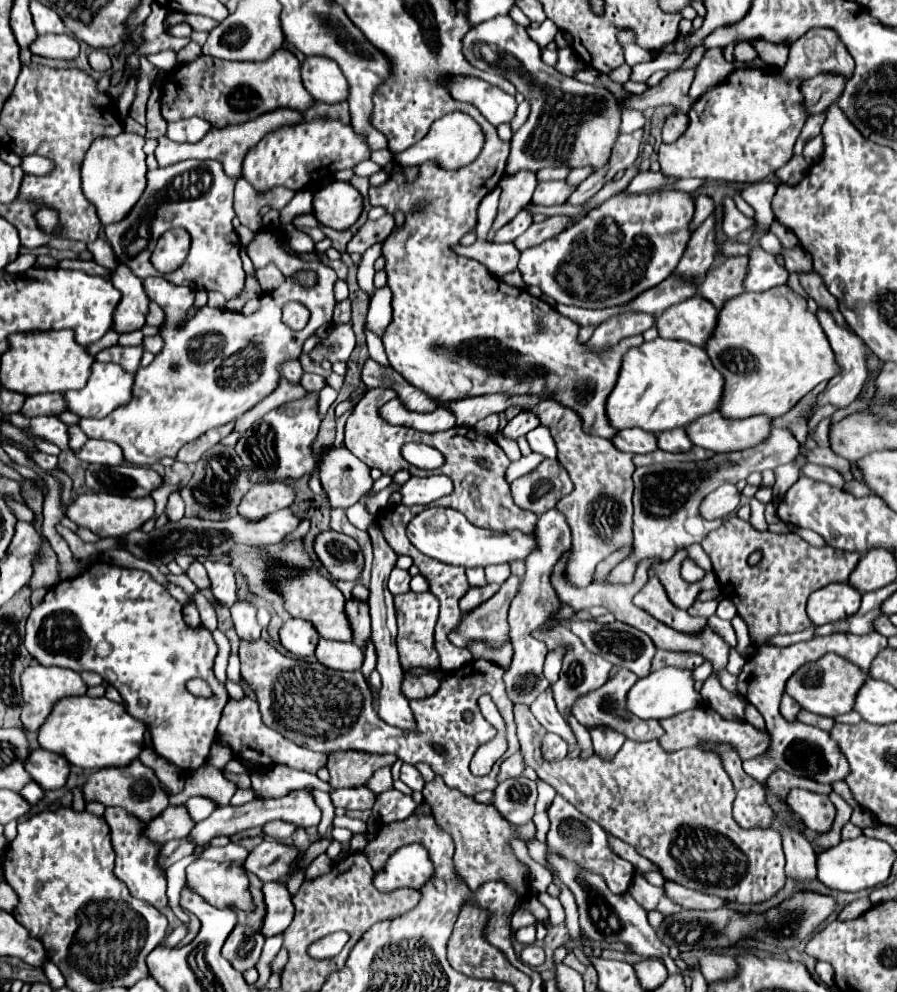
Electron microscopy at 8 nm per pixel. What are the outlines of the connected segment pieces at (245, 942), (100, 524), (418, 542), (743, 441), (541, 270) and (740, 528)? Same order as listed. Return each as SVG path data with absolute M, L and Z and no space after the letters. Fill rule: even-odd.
M237 924L231 932L231 936L227 938L227 942L223 944L223 958L239 972L245 972L249 968L255 968L259 956L261 956L261 948L263 948L265 938L249 926Z
M89 492L89 494L81 494L75 502L71 502L67 506L67 516L83 528L89 528L93 534L107 538L119 538L125 536L127 532L133 532L135 528L141 528L149 518L153 518L155 512L155 502L151 496L147 498L127 498L127 496L115 496L115 494L97 494L97 492Z
M427 508L421 514L417 514L409 524L407 524L407 536L411 544L445 564L453 566L463 566L463 568L473 568L473 566L489 566L489 564L511 564L515 560L525 560L531 552L537 550L537 534L523 534L517 530L509 532L495 532L495 530L485 530L473 526L465 516L453 508Z
M719 412L701 416L701 420L691 422L685 430L695 446L713 452L737 452L743 448L753 448L771 436L769 416L751 416L743 420L723 418Z
M671 190L649 196L621 192L557 238L523 250L519 270L525 286L539 286L555 302L579 308L625 304L673 274L691 238L687 226L693 210L695 204L689 192Z
M735 514L725 518L721 528L709 532L701 546L713 562L723 598L729 598L737 606L737 614L745 620L755 646L763 646L775 634L791 634L809 628L811 620L805 612L809 594L831 582L847 582L861 558L859 552L839 552L831 546L815 548L795 532L757 532ZM755 550L763 552L763 560L757 566L749 566L747 558Z

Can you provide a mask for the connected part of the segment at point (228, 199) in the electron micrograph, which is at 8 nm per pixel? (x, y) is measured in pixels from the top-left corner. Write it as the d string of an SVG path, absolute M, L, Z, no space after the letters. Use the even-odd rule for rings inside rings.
M185 160L179 164L171 164L167 168L155 168L147 172L147 188L143 190L143 196L139 198L139 204L131 208L131 214L127 214L121 222L109 224L105 228L105 234L115 250L115 256L121 260L121 264L127 264L135 276L147 278L147 276L163 276L171 284L177 286L189 286L193 290L219 290L225 294L227 300L239 296L245 288L245 272L241 268L241 258L239 258L239 236L233 230L231 220L235 218L233 212L233 188L235 188L237 178L229 178L223 172L223 166L215 160ZM173 226L183 226L191 234L191 252L187 256L187 264L183 268L171 272L171 274L161 274L153 268L149 262L149 256L153 252L153 246L157 238Z

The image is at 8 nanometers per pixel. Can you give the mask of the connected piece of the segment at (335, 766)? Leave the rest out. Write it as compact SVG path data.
M335 752L329 756L327 762L327 770L331 774L329 784L333 788L359 788L373 776L375 770L393 764L395 764L395 756L391 754Z

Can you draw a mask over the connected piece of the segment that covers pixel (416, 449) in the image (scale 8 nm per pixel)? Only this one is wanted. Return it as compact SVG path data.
M409 442L403 446L403 458L409 464L423 468L423 470L435 470L445 462L445 458L439 450L427 446L427 444L415 444L415 442Z

